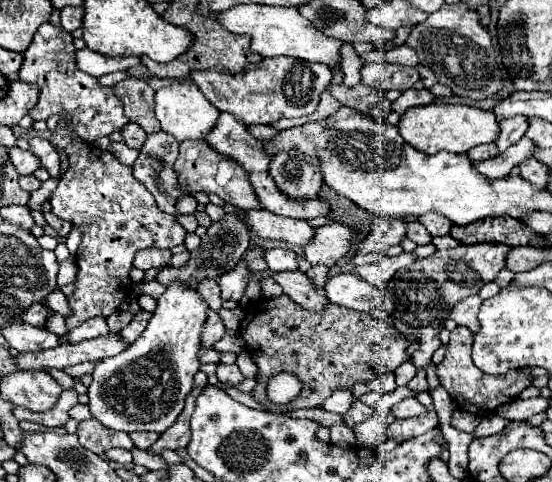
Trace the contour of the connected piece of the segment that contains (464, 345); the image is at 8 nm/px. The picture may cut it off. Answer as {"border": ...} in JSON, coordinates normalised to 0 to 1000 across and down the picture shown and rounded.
{"border":[[[826,678],[815,691],[815,707],[808,716],[808,741],[790,761],[790,774],[797,782],[797,799],[815,815],[815,824],[828,836],[830,849],[870,865],[875,865],[875,855],[893,859],[911,840],[931,832],[953,803],[964,799],[967,778],[960,778],[960,774],[942,774],[942,770],[920,770],[917,778],[873,774],[855,753],[851,728],[855,728],[855,687],[848,678]]]}

